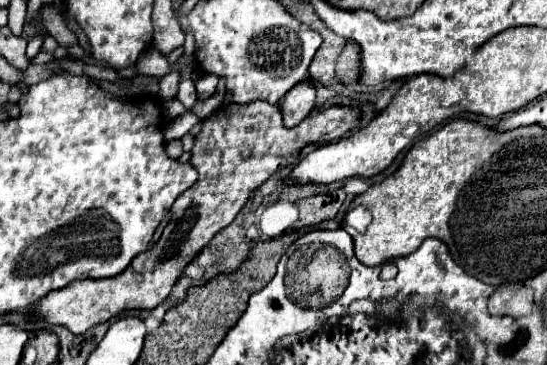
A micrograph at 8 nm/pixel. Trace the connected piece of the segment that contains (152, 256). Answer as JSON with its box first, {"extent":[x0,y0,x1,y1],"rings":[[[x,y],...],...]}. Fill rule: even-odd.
{"extent":[30,99,360,335],"rings":[[[262,99],[238,105],[238,103],[224,103],[220,105],[210,117],[206,117],[202,121],[202,129],[200,133],[194,137],[194,147],[192,147],[192,157],[190,163],[194,165],[194,169],[198,171],[198,181],[184,191],[172,205],[170,209],[170,223],[166,225],[160,241],[144,251],[142,255],[138,255],[134,261],[142,261],[142,269],[134,269],[140,273],[140,281],[134,281],[134,273],[130,273],[130,267],[126,271],[122,271],[116,277],[110,279],[82,279],[78,283],[70,283],[70,287],[64,287],[62,291],[50,291],[50,295],[46,295],[44,299],[40,299],[38,303],[32,305],[30,317],[34,321],[42,319],[50,325],[62,325],[68,331],[72,331],[74,335],[82,335],[86,333],[90,327],[106,323],[108,319],[112,319],[114,315],[128,311],[128,309],[154,309],[156,305],[160,305],[168,295],[172,285],[182,277],[184,267],[202,251],[202,247],[206,247],[210,243],[210,239],[224,227],[228,227],[234,217],[238,215],[238,211],[244,207],[244,203],[248,201],[250,193],[256,191],[270,175],[274,175],[278,169],[294,163],[302,151],[302,147],[306,147],[308,143],[330,143],[334,139],[344,137],[348,131],[356,129],[360,121],[360,111],[354,107],[330,107],[326,111],[316,111],[314,115],[308,115],[298,127],[284,127],[282,123],[282,113],[278,107],[274,107],[272,103],[266,103]]]}

